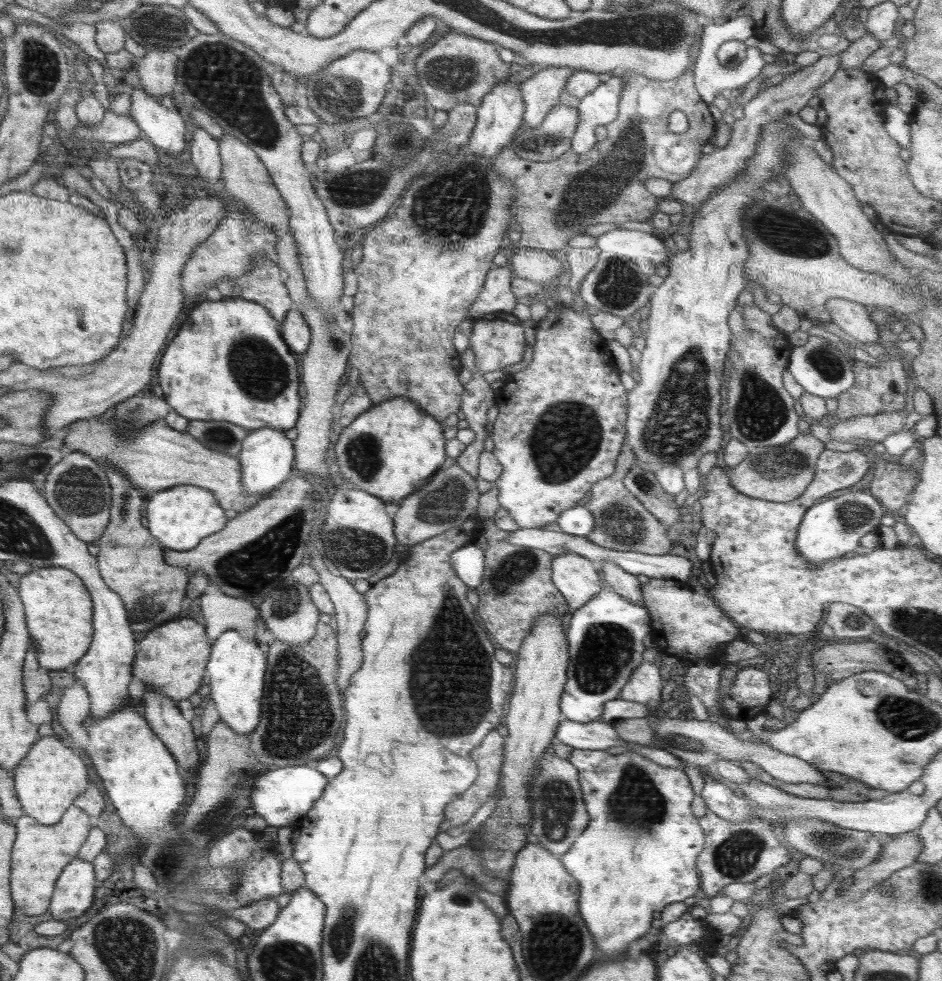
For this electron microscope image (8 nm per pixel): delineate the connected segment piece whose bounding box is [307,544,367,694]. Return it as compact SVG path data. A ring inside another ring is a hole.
M308 544L307 552L311 556L310 565L312 565L319 576L319 583L326 589L331 601L333 602L335 611L333 612L336 618L336 632L338 641L338 658L339 669L336 671L336 682L338 690L343 694L344 688L348 688L350 678L360 670L360 665L363 661L362 638L360 632L363 630L365 620L367 619L367 604L364 594L360 594L353 587L353 582L344 578L342 575L335 576L332 572L328 571L324 565L323 556L318 553L316 547Z

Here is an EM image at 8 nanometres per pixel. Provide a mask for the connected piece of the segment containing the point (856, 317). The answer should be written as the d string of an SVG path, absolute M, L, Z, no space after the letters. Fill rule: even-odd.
M828 299L826 309L832 322L836 323L845 335L855 338L862 344L885 341L875 322L869 317L871 310L865 305L846 299Z

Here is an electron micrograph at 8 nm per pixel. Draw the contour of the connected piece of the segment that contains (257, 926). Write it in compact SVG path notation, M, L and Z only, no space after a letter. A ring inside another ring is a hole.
M268 897L248 904L242 909L228 910L226 915L245 923L252 930L264 930L276 920L280 910L277 898Z

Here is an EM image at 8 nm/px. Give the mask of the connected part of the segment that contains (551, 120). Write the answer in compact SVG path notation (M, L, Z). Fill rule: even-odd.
M557 104L540 126L522 126L508 148L524 160L548 162L559 158L563 152L571 148L571 138L578 125L577 107Z

